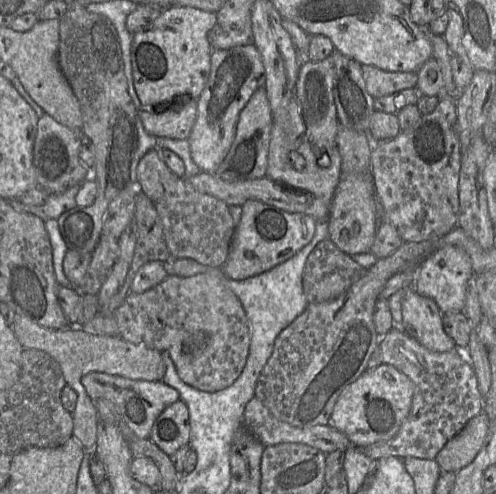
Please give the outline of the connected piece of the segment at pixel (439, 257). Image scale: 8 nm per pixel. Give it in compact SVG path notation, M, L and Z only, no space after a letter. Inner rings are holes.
M445 245L435 249L418 267L413 288L423 296L433 299L442 314L464 310L467 284L473 276L468 254L461 248Z

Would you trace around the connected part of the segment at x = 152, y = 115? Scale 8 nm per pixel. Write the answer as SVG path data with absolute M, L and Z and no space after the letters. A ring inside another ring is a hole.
M179 94L152 107L149 112L141 110L139 118L147 133L181 140L190 137L197 113L198 99L193 99L188 94Z

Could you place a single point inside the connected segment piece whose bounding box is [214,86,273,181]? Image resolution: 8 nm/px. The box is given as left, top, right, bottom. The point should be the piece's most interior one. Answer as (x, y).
(247, 158)

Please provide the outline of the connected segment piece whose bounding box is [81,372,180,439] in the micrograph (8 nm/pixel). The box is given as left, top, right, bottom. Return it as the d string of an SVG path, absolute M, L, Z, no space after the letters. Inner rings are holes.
M90 372L82 377L81 383L92 400L106 398L118 409L125 423L141 439L148 439L157 417L169 405L180 399L176 389L160 381L132 380L104 372Z

